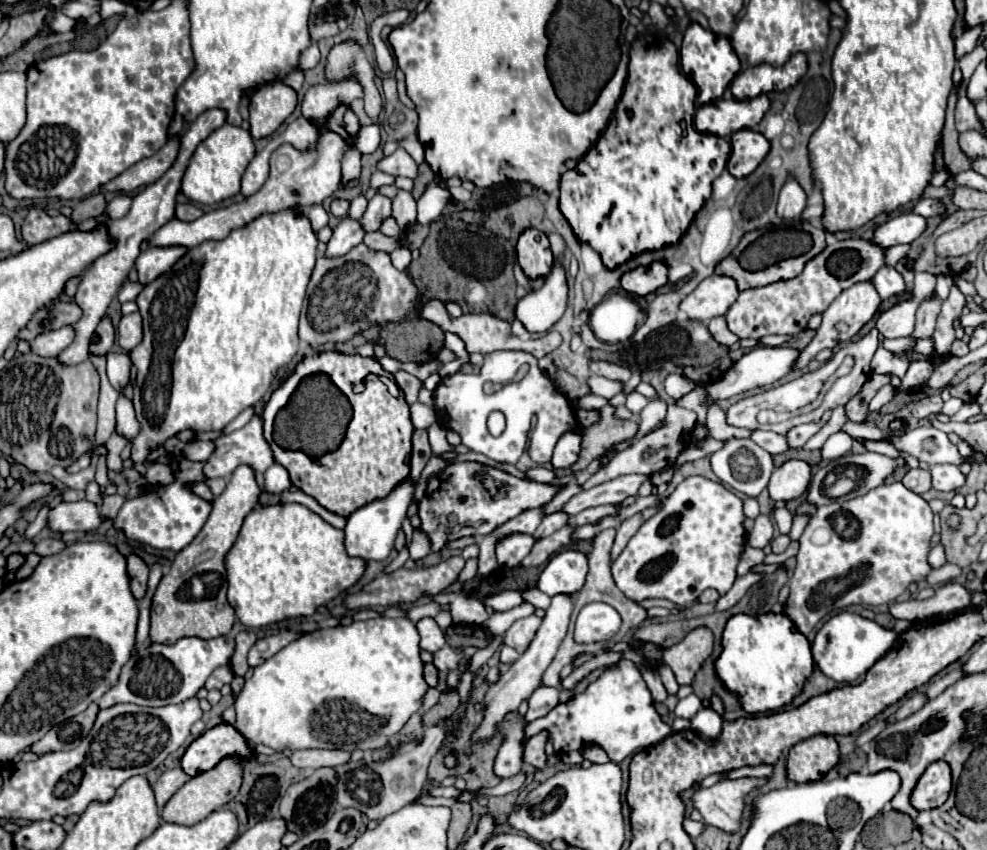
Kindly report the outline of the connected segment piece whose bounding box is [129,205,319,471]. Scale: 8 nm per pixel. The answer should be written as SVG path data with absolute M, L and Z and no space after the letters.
M289 207L277 213L263 213L257 219L253 219L251 223L233 229L225 239L221 241L203 241L201 245L189 249L167 273L159 275L155 281L151 281L149 285L145 285L141 289L141 293L137 295L135 303L139 305L139 313L143 317L143 341L129 351L131 361L135 363L135 367L139 369L139 377L137 377L137 385L135 385L135 411L137 411L137 419L141 423L141 433L133 439L133 449L131 449L131 461L135 465L135 469L143 471L143 463L147 459L147 453L151 447L157 447L161 443L165 443L169 437L173 437L175 433L183 431L183 429L193 429L197 433L203 431L215 431L215 429L223 429L227 423L231 423L243 409L255 405L257 401L261 401L265 397L265 393L269 393L273 381L277 379L279 371L283 367L287 367L299 347L299 335L297 335L297 327L299 327L299 315L301 315L301 303L305 297L305 289L315 265L315 251L317 251L317 233L311 227L311 221L305 213L299 213L301 209Z

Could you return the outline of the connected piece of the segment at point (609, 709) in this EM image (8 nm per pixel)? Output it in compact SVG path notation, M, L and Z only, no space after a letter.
M621 659L615 667L603 671L581 695L575 695L569 703L559 703L545 717L529 723L525 727L525 741L543 729L549 731L549 739L557 755L567 751L583 751L589 745L601 745L613 763L621 763L635 749L651 747L671 733L671 727L663 723L655 711L643 673L633 661L627 659Z

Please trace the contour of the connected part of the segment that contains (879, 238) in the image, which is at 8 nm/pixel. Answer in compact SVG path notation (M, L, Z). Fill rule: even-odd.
M903 213L903 215L895 215L889 221L885 221L883 225L879 225L873 231L871 243L881 249L889 249L893 245L915 241L923 231L925 231L925 217L919 217L913 213Z

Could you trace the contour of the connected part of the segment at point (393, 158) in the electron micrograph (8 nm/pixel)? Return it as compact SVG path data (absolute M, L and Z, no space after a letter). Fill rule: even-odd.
M397 149L393 155L383 157L377 163L377 169L383 173L389 173L389 175L395 175L395 177L397 175L405 175L411 179L417 177L417 163L409 157L409 153L405 149Z

